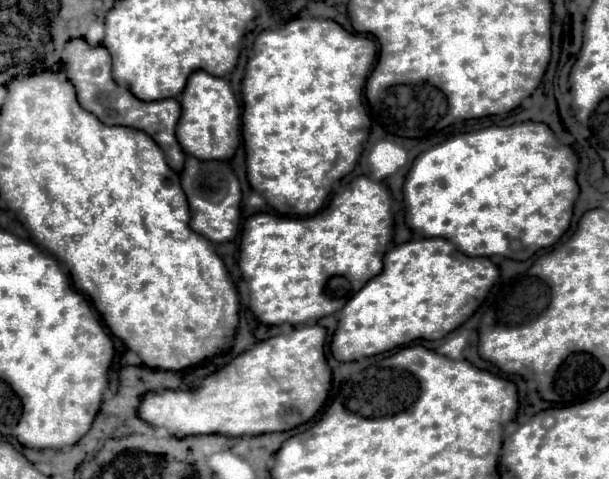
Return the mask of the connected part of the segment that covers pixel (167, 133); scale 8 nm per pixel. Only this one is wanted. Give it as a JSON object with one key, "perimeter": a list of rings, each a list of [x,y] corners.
{"perimeter":[[[70,40],[64,48],[64,72],[68,74],[70,82],[76,88],[78,102],[84,110],[92,112],[100,122],[108,126],[126,126],[146,132],[164,152],[166,162],[172,170],[182,172],[186,154],[182,152],[180,144],[176,142],[176,122],[180,120],[180,102],[174,98],[160,100],[160,102],[142,102],[134,98],[126,88],[118,86],[112,80],[112,60],[104,46],[90,46],[86,40]]]}

